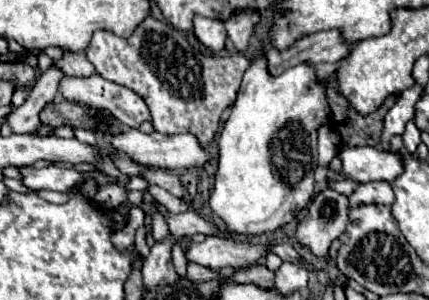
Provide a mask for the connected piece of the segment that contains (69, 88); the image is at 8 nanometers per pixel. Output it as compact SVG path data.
M99 74L89 78L65 76L59 84L59 92L67 100L91 102L91 106L111 110L111 114L115 114L115 118L119 118L119 122L127 124L129 128L139 128L143 122L151 120L149 106L139 94L127 86L109 82Z

